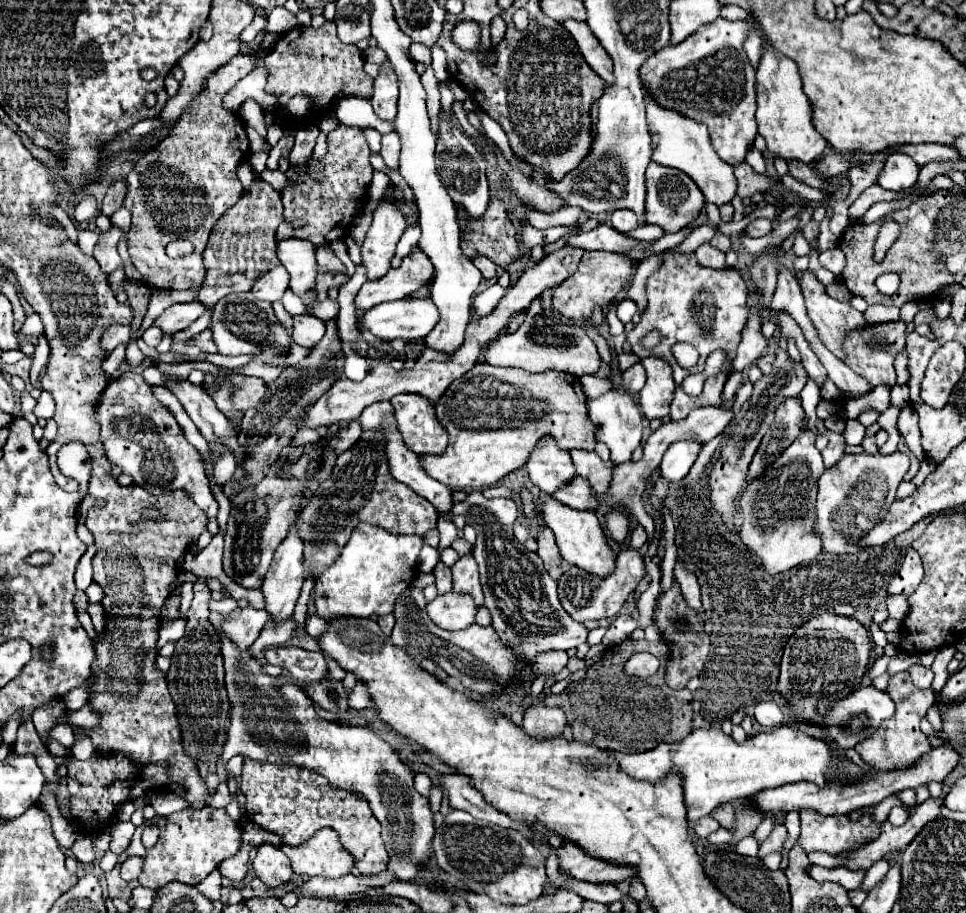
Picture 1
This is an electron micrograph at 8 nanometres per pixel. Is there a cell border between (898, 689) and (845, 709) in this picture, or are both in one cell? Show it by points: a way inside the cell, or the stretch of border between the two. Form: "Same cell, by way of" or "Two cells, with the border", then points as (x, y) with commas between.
Two cells, with the border (878, 730), (881, 723), (891, 720), (895, 714), (895, 702), (885, 690)

